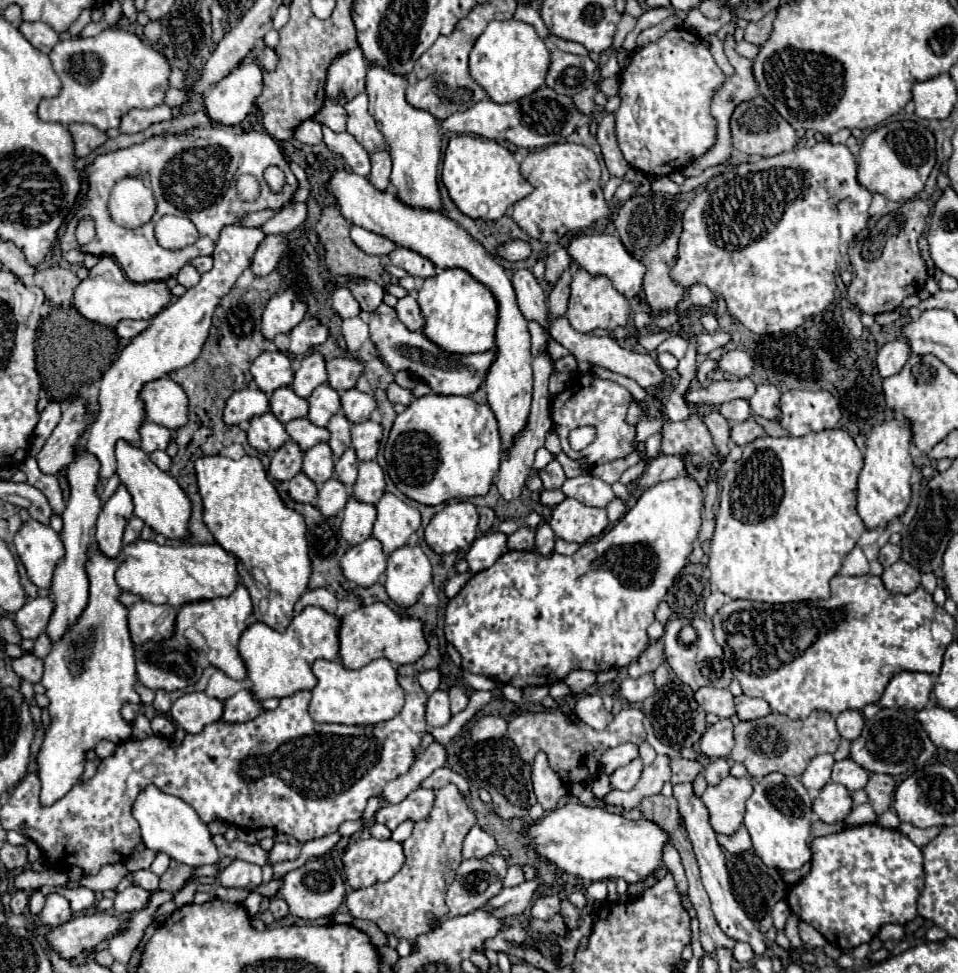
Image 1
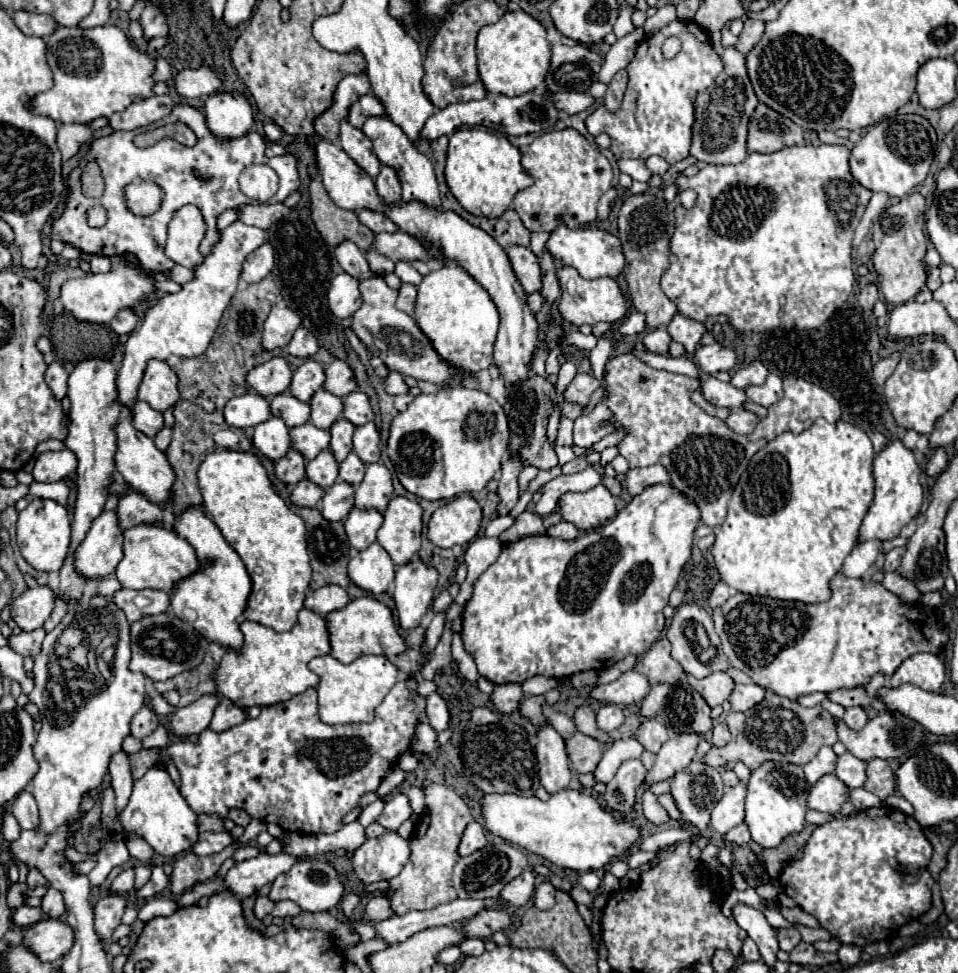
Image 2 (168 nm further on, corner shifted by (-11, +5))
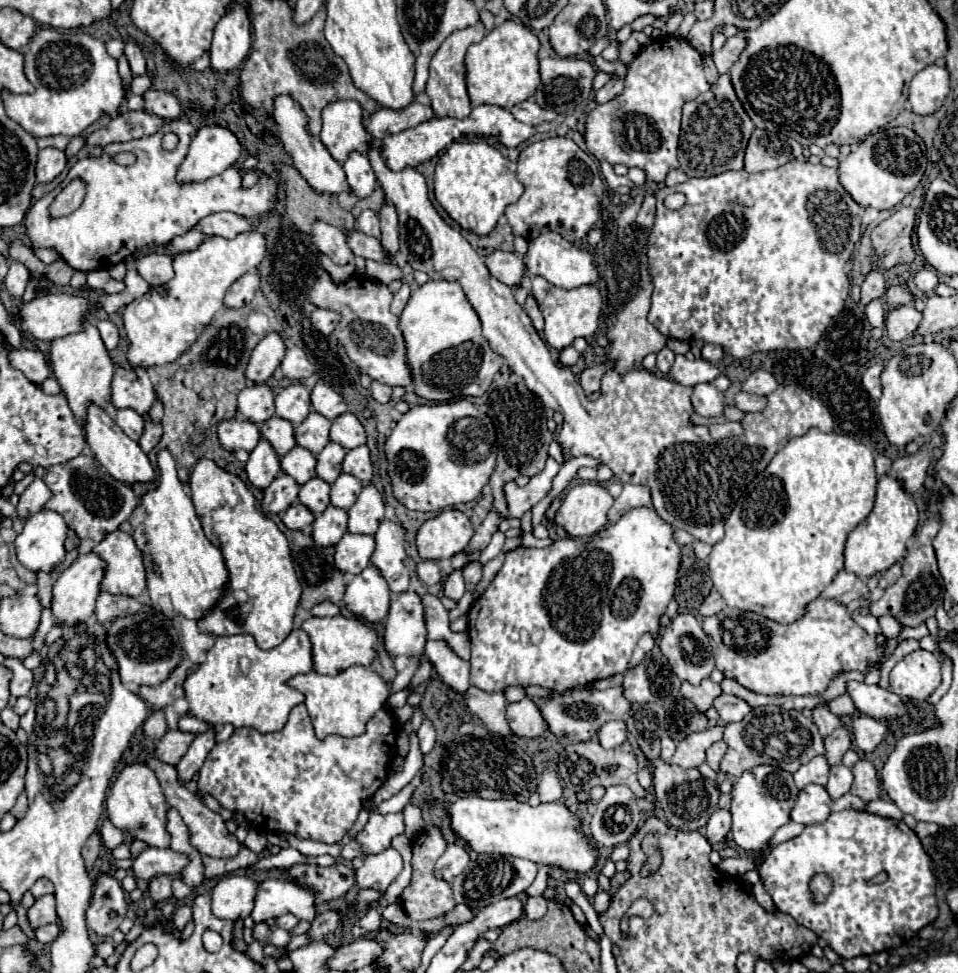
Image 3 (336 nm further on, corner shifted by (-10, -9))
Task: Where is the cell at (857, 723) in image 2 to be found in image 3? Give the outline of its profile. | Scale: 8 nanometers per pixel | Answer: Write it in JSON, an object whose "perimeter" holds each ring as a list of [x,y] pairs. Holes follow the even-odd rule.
{"perimeter":[[[837,728],[825,738],[825,758],[829,764],[839,764],[843,754],[851,748],[851,732],[847,728]]]}

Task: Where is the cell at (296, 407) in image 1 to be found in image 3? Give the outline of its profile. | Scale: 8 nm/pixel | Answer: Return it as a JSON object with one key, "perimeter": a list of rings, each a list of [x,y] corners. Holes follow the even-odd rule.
{"perimeter":[[[273,416],[269,418],[261,428],[259,434],[263,440],[267,440],[277,456],[285,456],[295,446],[295,428],[291,422]]]}

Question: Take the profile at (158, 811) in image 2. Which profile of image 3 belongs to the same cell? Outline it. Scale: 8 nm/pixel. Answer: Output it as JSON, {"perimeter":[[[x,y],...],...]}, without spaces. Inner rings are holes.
{"perimeter":[[[141,760],[125,762],[123,768],[117,772],[109,796],[105,800],[107,806],[107,818],[121,828],[123,832],[129,832],[137,840],[149,842],[149,846],[155,848],[167,848],[167,804],[163,802],[163,790],[159,786],[159,780],[155,772]]]}

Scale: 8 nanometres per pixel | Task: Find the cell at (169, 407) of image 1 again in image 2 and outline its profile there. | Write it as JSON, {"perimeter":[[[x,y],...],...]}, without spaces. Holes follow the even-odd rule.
{"perimeter":[[[150,360],[138,388],[138,400],[146,400],[154,410],[164,412],[180,400],[176,372],[160,360]]]}

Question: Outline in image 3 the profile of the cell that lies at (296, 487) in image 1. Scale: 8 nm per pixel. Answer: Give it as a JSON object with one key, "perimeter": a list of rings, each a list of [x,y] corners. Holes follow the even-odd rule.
{"perimeter":[[[295,502],[285,510],[281,520],[283,520],[285,528],[289,528],[289,530],[305,530],[313,522],[313,514],[301,502]]]}

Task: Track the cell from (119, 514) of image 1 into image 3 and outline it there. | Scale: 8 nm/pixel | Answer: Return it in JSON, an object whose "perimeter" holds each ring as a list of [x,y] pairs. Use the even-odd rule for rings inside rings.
{"perimeter":[[[95,554],[79,556],[67,570],[61,572],[61,576],[53,584],[51,600],[51,612],[57,620],[57,626],[73,626],[89,620],[95,610],[95,598],[99,594],[99,578],[103,578],[103,562],[99,562]]]}

